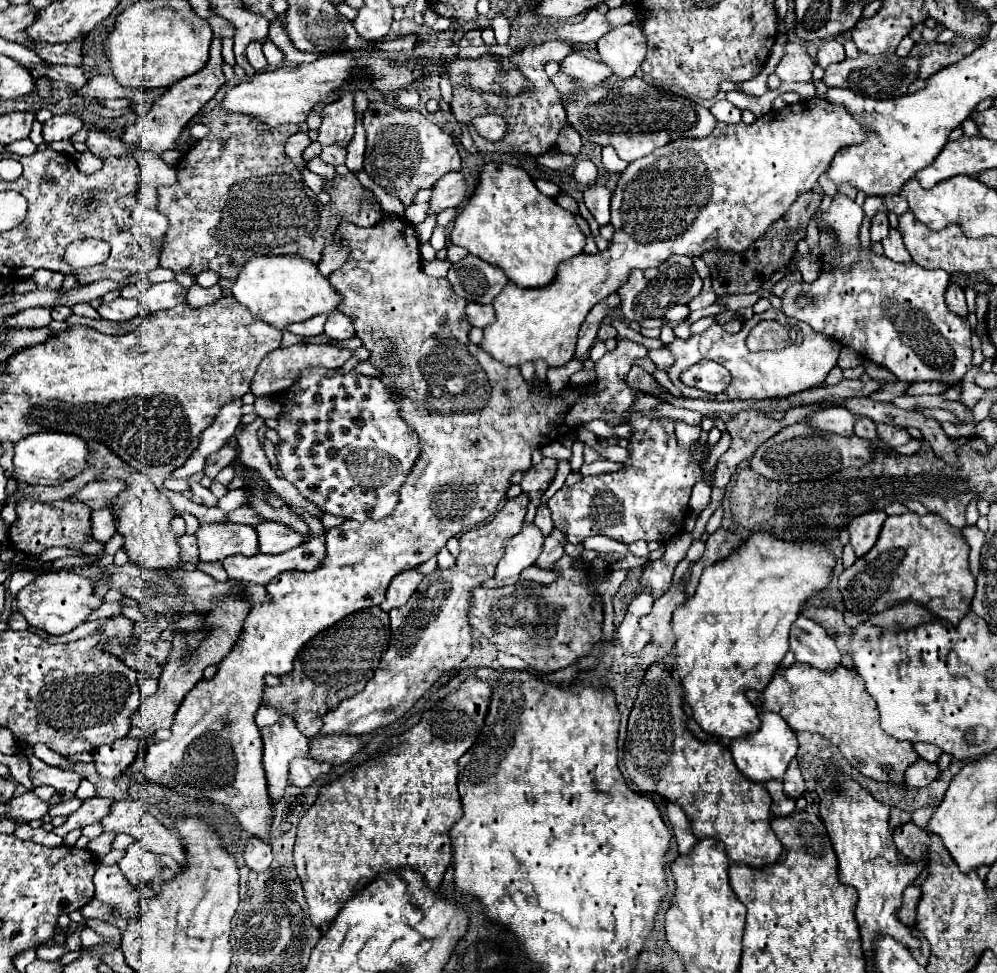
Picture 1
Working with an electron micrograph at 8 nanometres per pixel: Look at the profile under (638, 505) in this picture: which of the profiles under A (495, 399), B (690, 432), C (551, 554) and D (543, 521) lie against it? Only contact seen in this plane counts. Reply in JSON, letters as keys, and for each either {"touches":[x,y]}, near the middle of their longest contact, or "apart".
{"A":{"touches":[633,400]},"B":{"touches":[677,440]},"C":{"touches":[563,531]},"D":{"touches":[550,514]}}

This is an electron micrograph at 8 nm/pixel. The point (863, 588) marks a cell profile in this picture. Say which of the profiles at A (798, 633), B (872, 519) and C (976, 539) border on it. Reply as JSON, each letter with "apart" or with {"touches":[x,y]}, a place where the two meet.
{"A":"apart","B":{"touches":[876,539]},"C":{"touches":[968,553]}}

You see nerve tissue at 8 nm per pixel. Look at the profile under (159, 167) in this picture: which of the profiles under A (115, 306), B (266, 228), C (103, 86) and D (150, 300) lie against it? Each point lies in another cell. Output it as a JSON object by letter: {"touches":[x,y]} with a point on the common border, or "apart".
{"A":"apart","B":{"touches":[174,183]},"C":"apart","D":"apart"}

